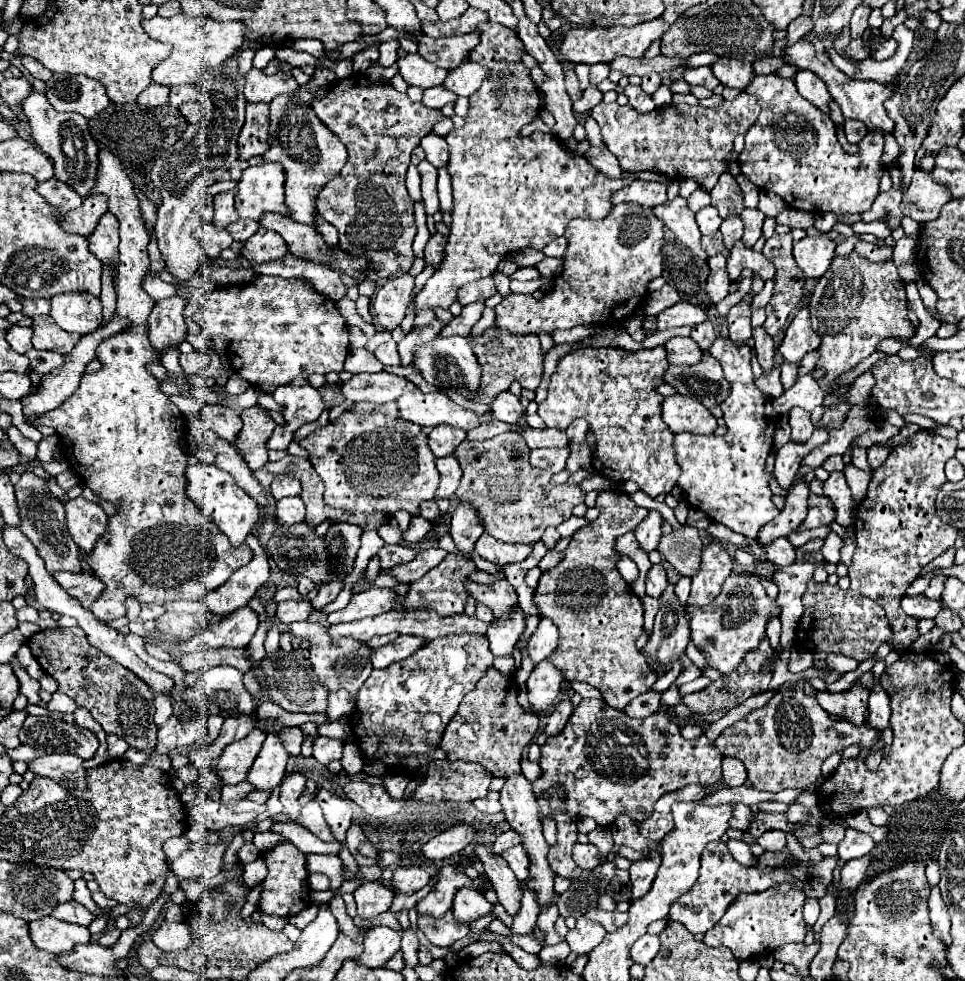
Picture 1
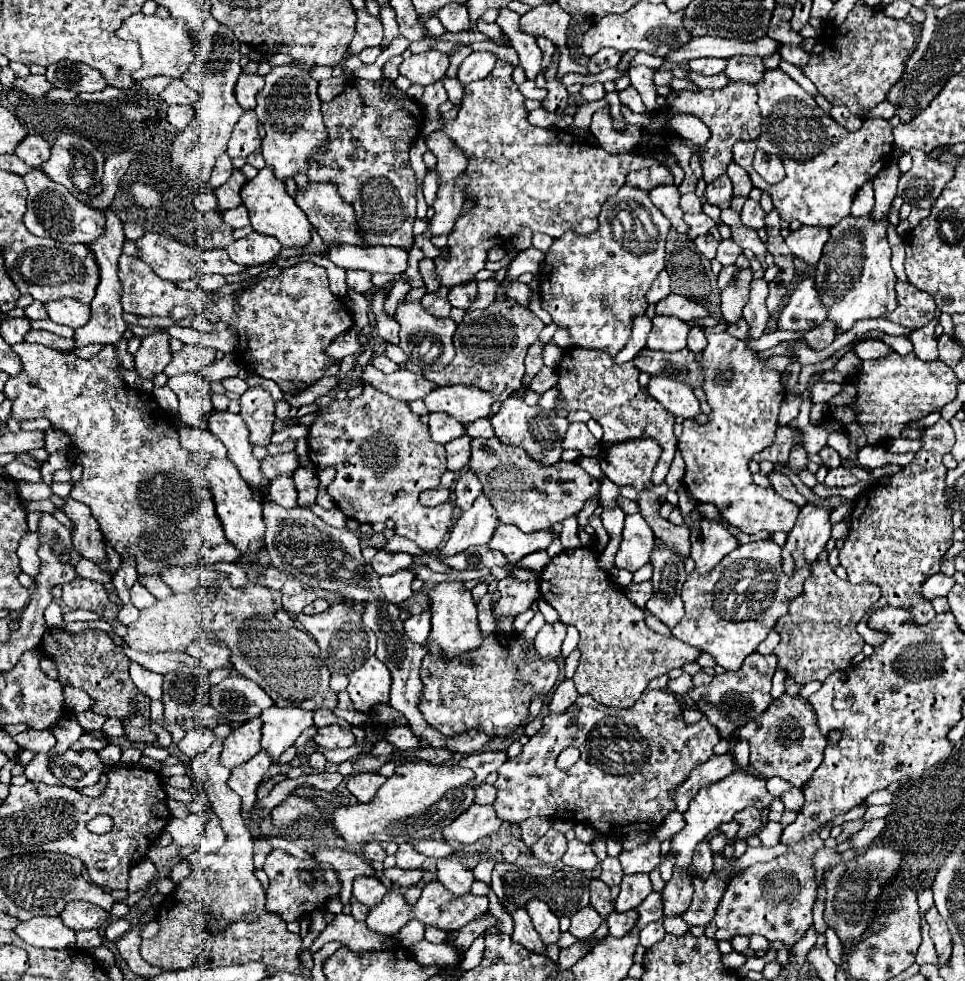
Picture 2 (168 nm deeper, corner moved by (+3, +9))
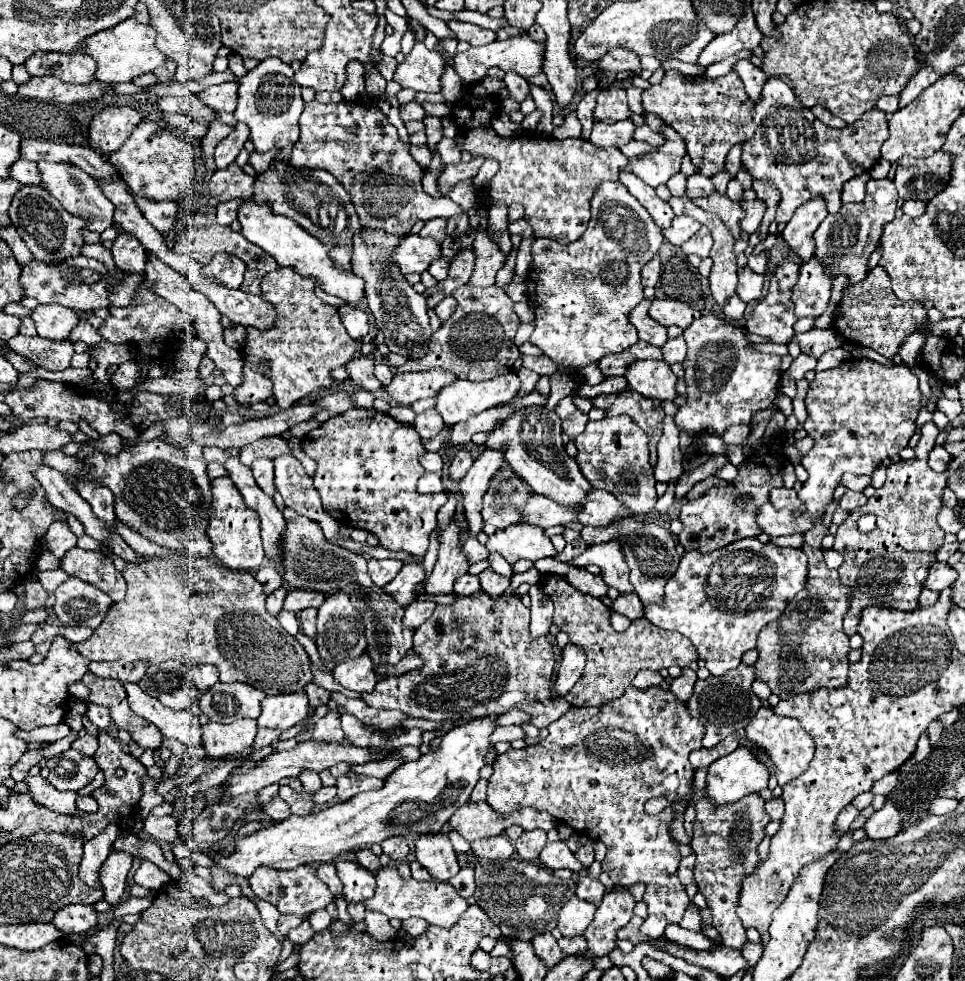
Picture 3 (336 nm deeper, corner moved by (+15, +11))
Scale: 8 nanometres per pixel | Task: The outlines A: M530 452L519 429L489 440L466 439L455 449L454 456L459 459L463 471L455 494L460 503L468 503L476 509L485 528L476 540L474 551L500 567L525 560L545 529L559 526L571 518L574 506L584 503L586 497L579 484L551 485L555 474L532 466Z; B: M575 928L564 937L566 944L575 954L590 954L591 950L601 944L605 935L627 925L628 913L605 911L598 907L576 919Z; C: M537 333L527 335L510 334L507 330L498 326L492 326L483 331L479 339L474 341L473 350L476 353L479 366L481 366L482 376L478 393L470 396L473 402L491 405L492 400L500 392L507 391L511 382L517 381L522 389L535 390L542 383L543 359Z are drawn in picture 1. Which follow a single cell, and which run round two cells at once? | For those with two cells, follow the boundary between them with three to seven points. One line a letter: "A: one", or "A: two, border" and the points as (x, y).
A: two, border (485, 531), (501, 541), (532, 544)
B: two, border (584, 916), (596, 921), (607, 933)
C: one

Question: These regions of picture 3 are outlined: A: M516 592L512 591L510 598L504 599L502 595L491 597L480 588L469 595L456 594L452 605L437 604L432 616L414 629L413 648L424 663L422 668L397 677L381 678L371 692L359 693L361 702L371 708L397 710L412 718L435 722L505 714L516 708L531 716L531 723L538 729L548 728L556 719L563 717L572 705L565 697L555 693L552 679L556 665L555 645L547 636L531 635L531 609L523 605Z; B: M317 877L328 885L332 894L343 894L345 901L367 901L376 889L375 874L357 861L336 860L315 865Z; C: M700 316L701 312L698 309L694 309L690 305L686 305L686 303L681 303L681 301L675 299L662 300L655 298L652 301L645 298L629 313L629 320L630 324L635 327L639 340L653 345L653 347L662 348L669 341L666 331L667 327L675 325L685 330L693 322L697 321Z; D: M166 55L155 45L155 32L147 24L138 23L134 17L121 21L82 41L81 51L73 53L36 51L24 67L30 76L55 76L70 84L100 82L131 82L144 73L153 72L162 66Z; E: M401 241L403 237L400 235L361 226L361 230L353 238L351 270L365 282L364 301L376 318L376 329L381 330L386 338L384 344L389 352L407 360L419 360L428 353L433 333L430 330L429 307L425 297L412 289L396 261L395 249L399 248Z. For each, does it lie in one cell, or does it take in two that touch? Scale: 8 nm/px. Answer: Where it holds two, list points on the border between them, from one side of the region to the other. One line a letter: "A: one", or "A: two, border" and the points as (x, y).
A: one
B: two, border (335, 862), (334, 868), (336, 876), (343, 887), (341, 889), (342, 893)
C: two, border (652, 301), (648, 314), (657, 323), (666, 327)
D: two, border (81, 50), (96, 64), (92, 74), (95, 79)
E: one

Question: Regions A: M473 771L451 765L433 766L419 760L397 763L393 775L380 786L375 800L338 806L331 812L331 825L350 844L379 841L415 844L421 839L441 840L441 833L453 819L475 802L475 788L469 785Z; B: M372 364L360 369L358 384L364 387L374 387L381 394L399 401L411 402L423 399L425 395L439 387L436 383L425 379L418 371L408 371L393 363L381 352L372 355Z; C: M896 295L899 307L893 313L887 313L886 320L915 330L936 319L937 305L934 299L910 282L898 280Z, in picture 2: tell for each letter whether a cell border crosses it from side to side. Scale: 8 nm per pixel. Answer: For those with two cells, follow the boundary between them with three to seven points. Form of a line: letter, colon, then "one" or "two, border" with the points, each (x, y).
A: one
B: two, border (370, 364), (373, 364), (385, 373), (401, 368)
C: one

